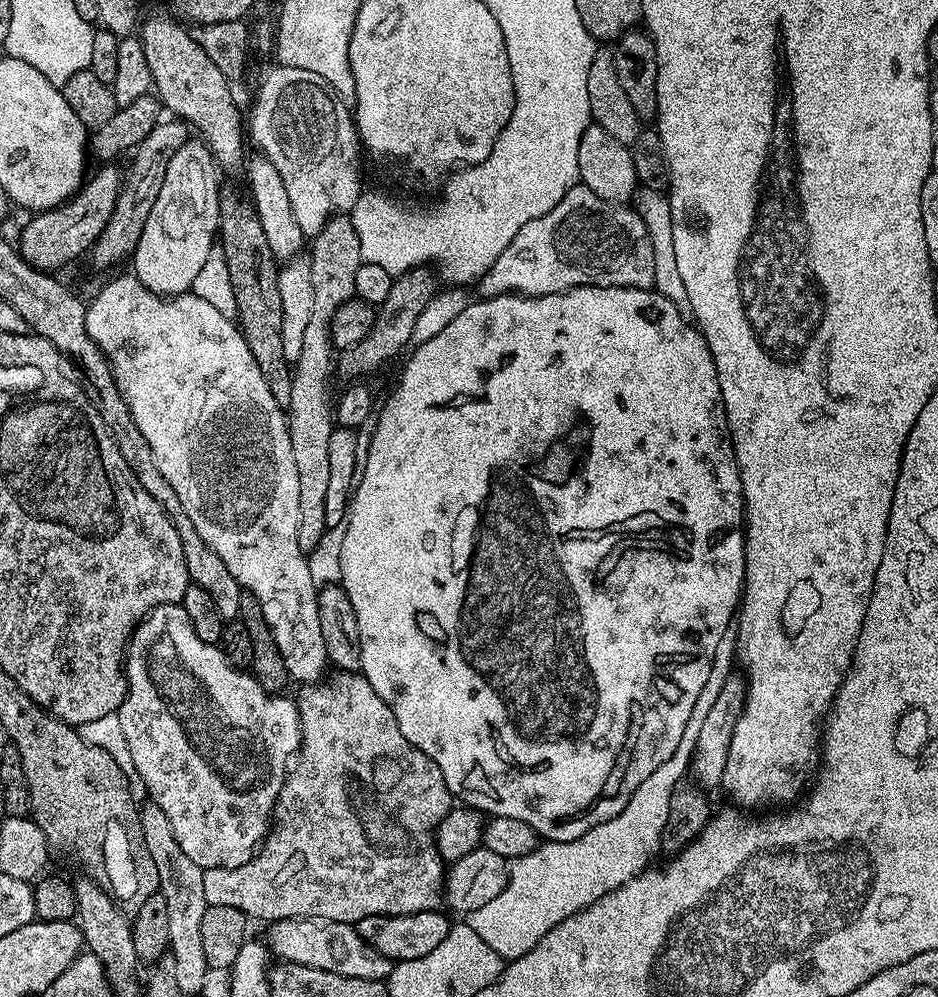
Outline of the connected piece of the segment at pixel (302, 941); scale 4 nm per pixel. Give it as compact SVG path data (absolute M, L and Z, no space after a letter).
M298 918L273 920L267 928L268 950L277 961L328 970L346 975L347 978L387 981L392 973L394 961L386 958L386 954L378 954L378 950L374 950L374 946L370 946L370 942L366 942L366 938L362 938L362 934L358 934L358 930L351 924Z

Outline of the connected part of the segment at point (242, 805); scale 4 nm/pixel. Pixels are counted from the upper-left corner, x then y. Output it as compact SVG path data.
M181 603L159 604L137 624L132 631L132 639L128 641L126 655L122 661L126 691L120 704L119 717L122 722L122 734L126 734L126 746L130 750L130 758L134 758L134 767L142 774L142 782L146 782L146 790L155 807L170 822L170 830L174 830L174 838L178 846L182 846L182 854L190 858L190 862L198 862L202 869L237 868L246 866L256 855L267 836L272 824L272 812L276 808L276 799L284 785L284 777L290 771L290 765L300 750L300 711L296 709L296 701L288 694L273 694L262 690L251 671L241 670L233 666L224 655L223 647L202 642L194 632L190 618Z

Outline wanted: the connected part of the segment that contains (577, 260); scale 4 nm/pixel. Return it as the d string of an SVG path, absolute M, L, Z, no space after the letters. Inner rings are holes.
M577 186L568 191L566 198L562 198L562 202L558 202L558 206L554 206L554 210L542 214L542 218L534 218L530 222L526 222L516 231L510 246L506 246L506 250L502 250L502 254L498 254L498 262L494 262L494 266L490 266L490 270L486 270L486 274L478 281L478 289L480 288L479 295L484 298L489 296L507 296L509 294L549 296L555 292L569 292L572 288L582 288L585 284L597 284L599 288L651 289L654 285L654 249L650 242L650 234L647 232L646 223L643 222L636 211L623 204L606 202L602 198L598 198L598 194L594 194L594 190Z

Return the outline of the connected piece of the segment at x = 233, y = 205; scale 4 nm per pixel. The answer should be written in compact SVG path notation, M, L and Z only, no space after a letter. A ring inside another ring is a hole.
M225 183L220 189L220 227L218 229L218 246L226 254L226 266L230 274L230 286L236 299L235 319L246 338L246 346L250 346L250 354L254 354L254 362L262 370L266 382L270 386L270 394L281 405L287 405L290 398L293 369L286 353L282 351L282 297L278 294L278 278L280 268L276 255L270 250L270 242L266 242L266 234L262 230L262 222L258 222L258 210L252 205L251 195L243 187Z

